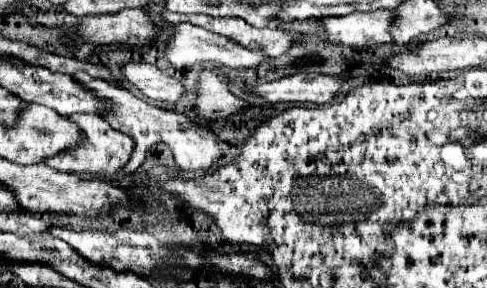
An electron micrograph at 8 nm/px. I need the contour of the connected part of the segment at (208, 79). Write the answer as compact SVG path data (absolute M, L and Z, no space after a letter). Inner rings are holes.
M210 70L200 72L198 92L200 94L196 98L196 112L198 116L208 118L208 120L228 118L240 110L250 108L248 100L232 94L228 84Z

